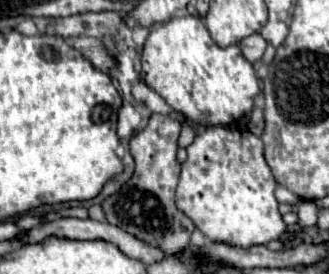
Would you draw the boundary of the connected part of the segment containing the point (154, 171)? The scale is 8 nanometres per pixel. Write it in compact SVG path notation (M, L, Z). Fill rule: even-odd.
M152 113L146 129L130 139L130 153L136 161L134 175L120 193L110 195L102 203L108 223L126 229L142 241L150 241L150 245L162 245L162 249L182 249L182 245L190 245L194 231L194 223L174 205L174 191L180 177L180 163L176 161L178 135L180 121Z

